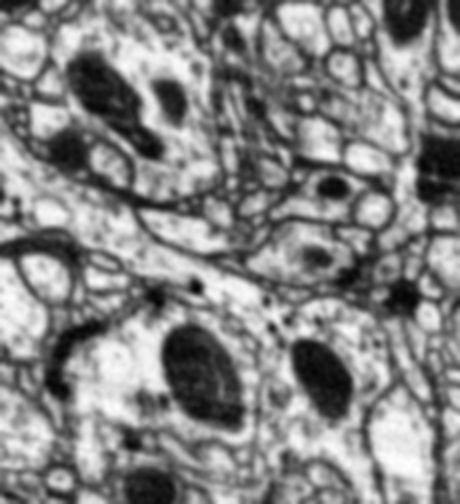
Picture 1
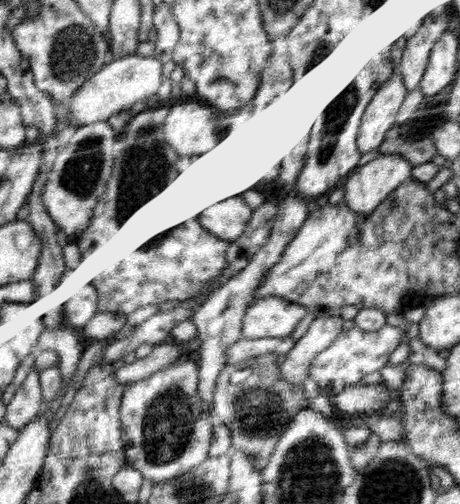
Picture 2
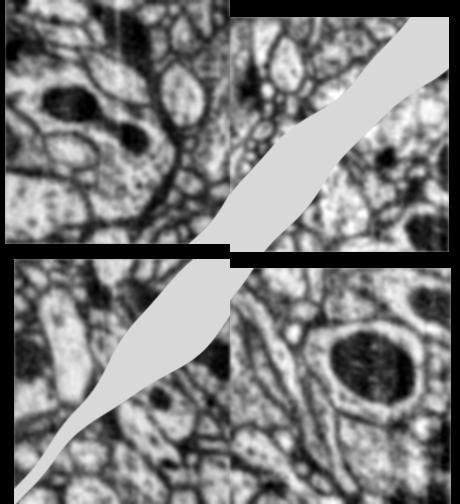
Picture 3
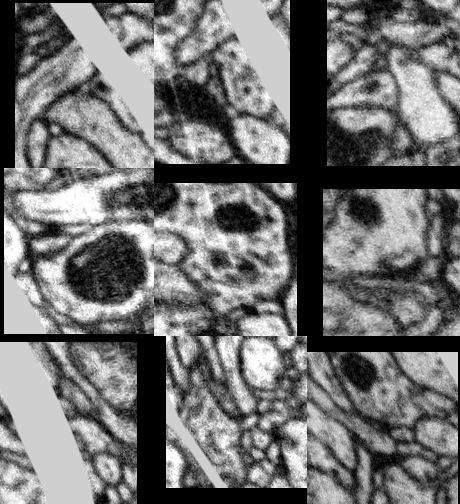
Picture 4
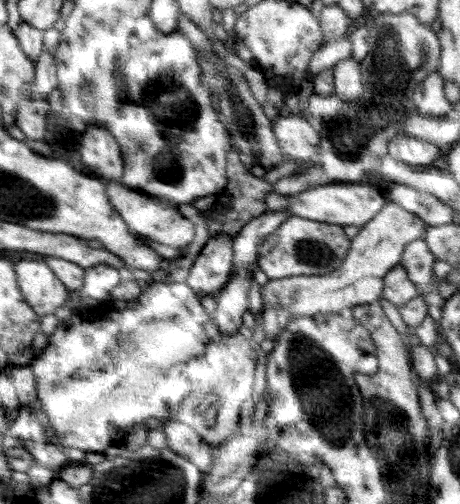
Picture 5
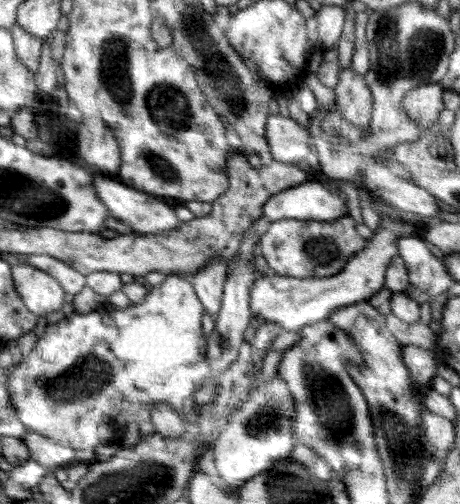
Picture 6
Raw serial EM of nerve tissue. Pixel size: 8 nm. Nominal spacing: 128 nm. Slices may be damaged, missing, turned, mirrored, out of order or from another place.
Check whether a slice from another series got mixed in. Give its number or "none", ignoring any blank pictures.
none

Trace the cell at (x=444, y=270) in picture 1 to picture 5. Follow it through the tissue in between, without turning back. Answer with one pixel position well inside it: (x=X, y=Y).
(x=452, y=243)

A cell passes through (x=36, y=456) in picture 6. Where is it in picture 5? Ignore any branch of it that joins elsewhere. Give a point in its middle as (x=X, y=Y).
(x=27, y=433)

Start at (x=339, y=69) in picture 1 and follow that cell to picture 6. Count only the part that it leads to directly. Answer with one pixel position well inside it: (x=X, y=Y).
(x=355, y=101)

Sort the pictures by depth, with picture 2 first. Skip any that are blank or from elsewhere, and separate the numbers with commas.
2, 3, 4, 6, 5, 1

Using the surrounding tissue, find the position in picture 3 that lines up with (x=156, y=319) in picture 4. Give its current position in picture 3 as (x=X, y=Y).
(x=22, y=207)

